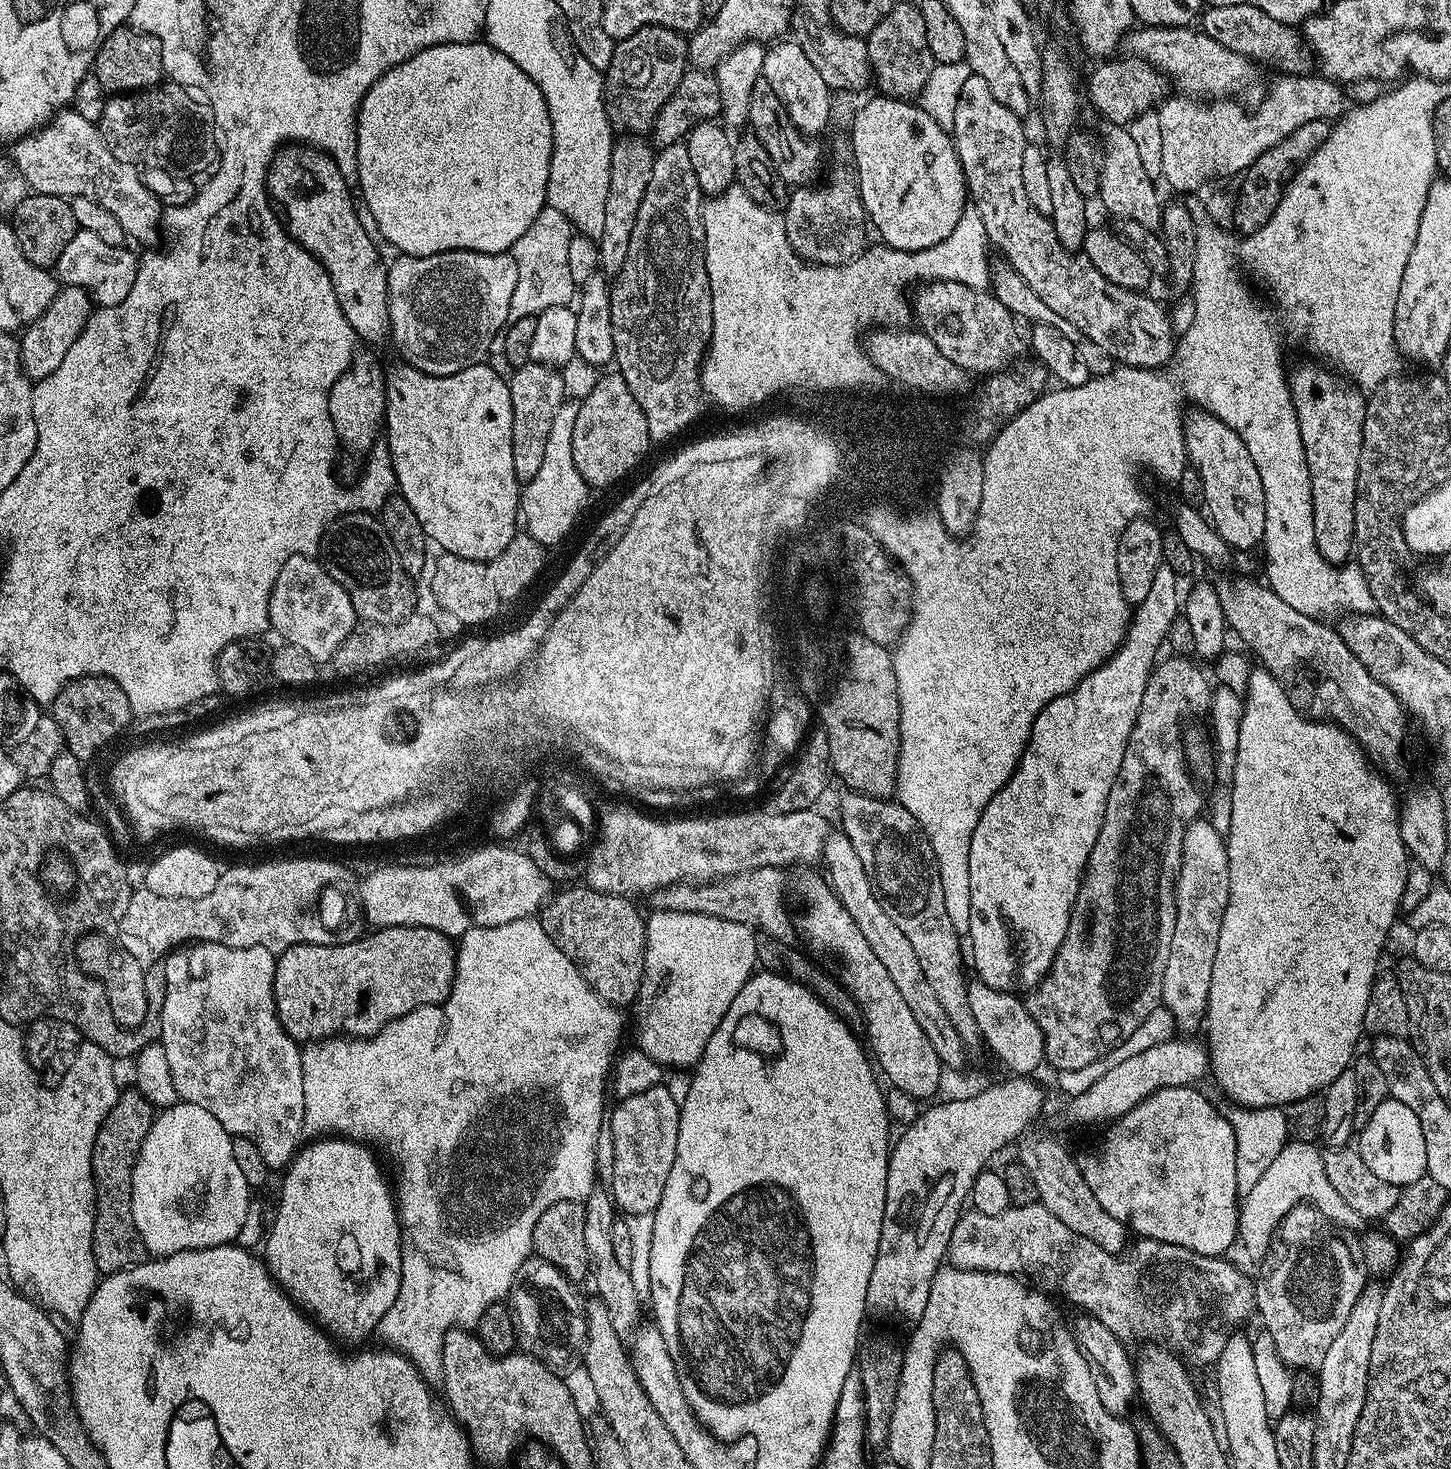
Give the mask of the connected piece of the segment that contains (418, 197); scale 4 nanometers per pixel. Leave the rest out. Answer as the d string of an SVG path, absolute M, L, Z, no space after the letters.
M487 42L430 46L382 74L382 78L378 78L378 82L374 82L370 90L366 90L360 109L356 112L356 141L356 180L360 184L361 194L364 195L364 204L376 223L375 231L380 231L397 248L395 251L405 256L429 256L454 250L486 254L508 252L514 242L518 242L518 238L522 238L522 234L530 230L530 222L534 222L534 218L538 218L538 214L546 206L552 157L552 123L546 98L542 98L542 90L525 72L518 70L518 66L514 66L514 62L506 58L506 54Z

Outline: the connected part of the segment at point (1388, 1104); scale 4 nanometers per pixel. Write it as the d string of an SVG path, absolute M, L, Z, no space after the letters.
M1386 1099L1372 1115L1366 1126L1358 1132L1358 1151L1362 1162L1382 1178L1382 1182L1390 1182L1403 1186L1426 1175L1426 1142L1422 1138L1422 1125L1418 1122L1418 1114L1410 1110L1410 1106L1402 1106L1402 1102Z

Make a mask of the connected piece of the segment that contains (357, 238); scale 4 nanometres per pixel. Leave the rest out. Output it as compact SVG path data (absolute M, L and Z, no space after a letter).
M288 146L276 153L268 166L268 194L275 207L282 213L282 223L289 236L303 246L330 274L334 286L334 298L346 314L357 337L368 344L380 344L389 335L390 314L388 313L388 264L380 257L376 244L372 241L373 233L364 229L356 208L352 205L352 196L348 193L349 181L344 179L338 166L327 152L321 152L311 146Z

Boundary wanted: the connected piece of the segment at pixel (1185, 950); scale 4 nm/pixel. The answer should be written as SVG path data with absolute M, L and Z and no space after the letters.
M1197 818L1187 825L1182 838L1182 862L1176 870L1174 881L1176 894L1176 921L1174 922L1174 939L1170 941L1170 958L1166 961L1166 974L1162 978L1162 994L1160 995L1163 1007L1170 1010L1170 1014L1176 1019L1176 1027L1181 1033L1192 1034L1196 1027L1203 1025L1208 1011L1208 995L1210 994L1210 974L1214 974L1214 954L1218 954L1218 930L1222 930L1222 914L1226 914L1226 902L1230 898L1230 862L1228 861L1228 846L1225 837L1218 830L1214 830L1211 820Z

